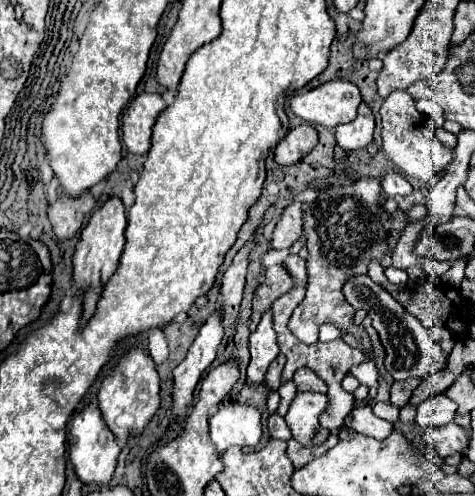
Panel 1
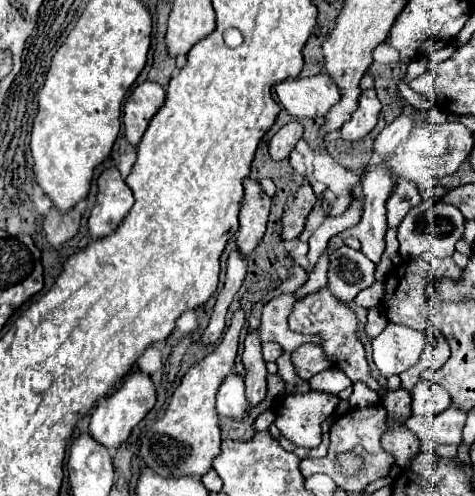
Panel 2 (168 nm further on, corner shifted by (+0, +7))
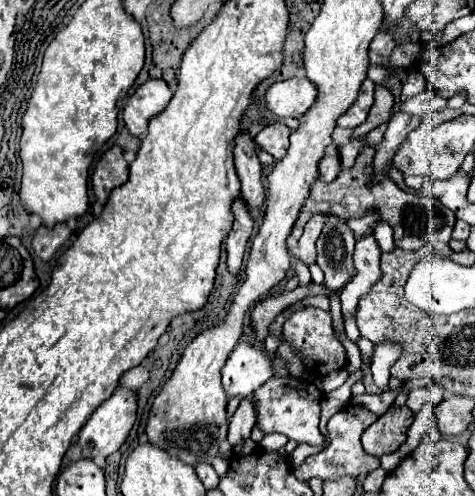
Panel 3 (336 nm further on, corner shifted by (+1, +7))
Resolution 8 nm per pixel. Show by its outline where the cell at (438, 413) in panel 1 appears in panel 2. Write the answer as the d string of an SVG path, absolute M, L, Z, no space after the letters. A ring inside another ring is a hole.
M421 379L415 389L411 391L411 411L415 417L425 415L437 415L451 407L451 397L441 389L441 385L435 385L427 379Z

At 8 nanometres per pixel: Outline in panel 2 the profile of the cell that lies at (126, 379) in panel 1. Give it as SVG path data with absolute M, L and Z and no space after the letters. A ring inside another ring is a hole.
M137 369L131 375L127 375L111 395L99 401L99 405L91 413L89 433L109 449L119 447L123 441L127 441L127 437L131 435L131 429L153 409L155 401L157 401L157 393L155 393L151 375Z

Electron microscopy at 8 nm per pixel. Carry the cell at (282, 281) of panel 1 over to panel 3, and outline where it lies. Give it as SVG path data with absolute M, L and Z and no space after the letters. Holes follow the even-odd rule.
M306 285L306 287L296 287L294 291L288 291L288 293L280 293L280 295L272 295L264 301L260 301L254 311L252 311L252 325L256 329L256 335L258 335L258 341L264 343L264 337L266 337L266 331L270 327L270 323L284 311L290 307L290 303L296 303L300 299L306 299L310 295L328 295L330 291L324 287L324 285Z

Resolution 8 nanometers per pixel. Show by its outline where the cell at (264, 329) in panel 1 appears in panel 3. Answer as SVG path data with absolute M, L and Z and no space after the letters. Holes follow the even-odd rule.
M244 399L232 415L230 429L228 429L228 443L236 447L242 441L246 441L250 437L254 423L256 423L256 411L252 409L252 399Z

